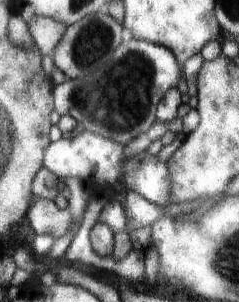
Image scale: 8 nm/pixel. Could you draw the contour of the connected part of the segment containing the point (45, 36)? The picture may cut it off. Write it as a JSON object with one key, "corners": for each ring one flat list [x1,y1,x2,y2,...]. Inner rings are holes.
{"corners":[[38,16,26,22,42,57,52,56,68,27,63,21]]}

